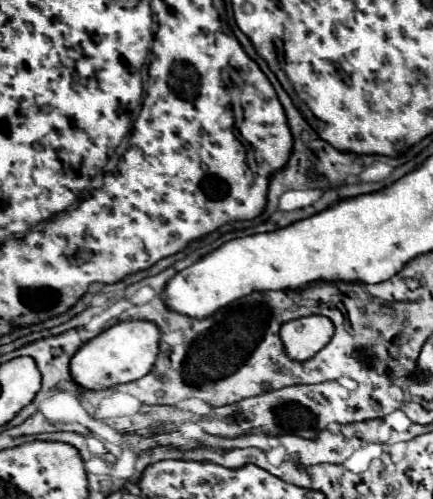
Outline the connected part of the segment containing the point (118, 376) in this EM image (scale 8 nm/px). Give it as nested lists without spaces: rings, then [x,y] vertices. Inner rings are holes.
[[[125,321],[99,333],[87,341],[71,359],[71,377],[75,383],[89,391],[111,389],[121,383],[137,381],[147,375],[159,353],[159,329],[151,321]]]

